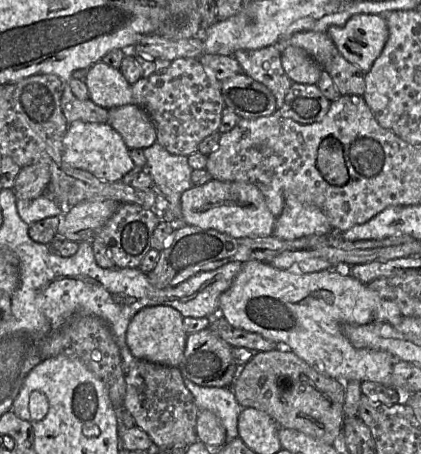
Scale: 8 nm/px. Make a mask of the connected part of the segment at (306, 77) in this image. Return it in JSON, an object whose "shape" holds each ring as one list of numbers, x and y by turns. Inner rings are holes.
{"shape":[[288,46,282,50,282,67,296,83,315,85,324,69,303,49]]}

